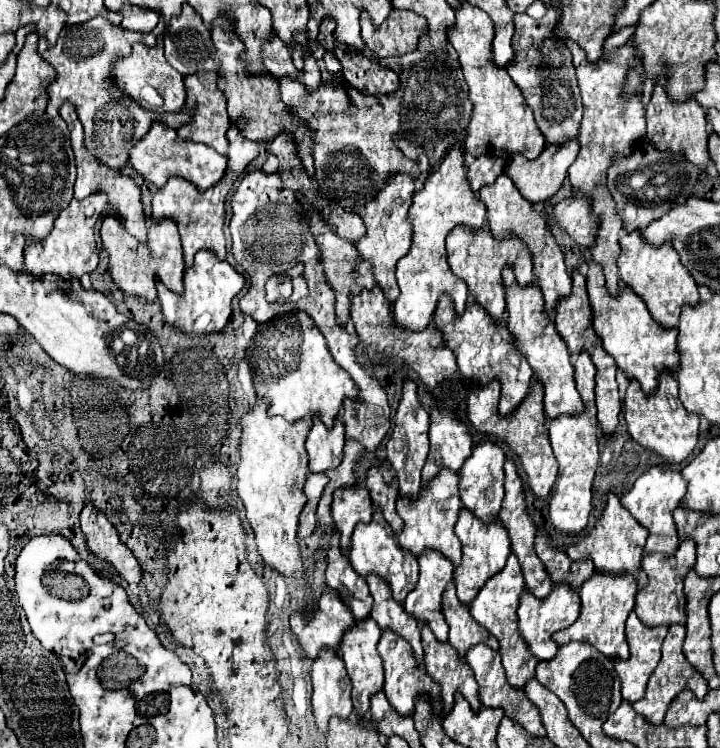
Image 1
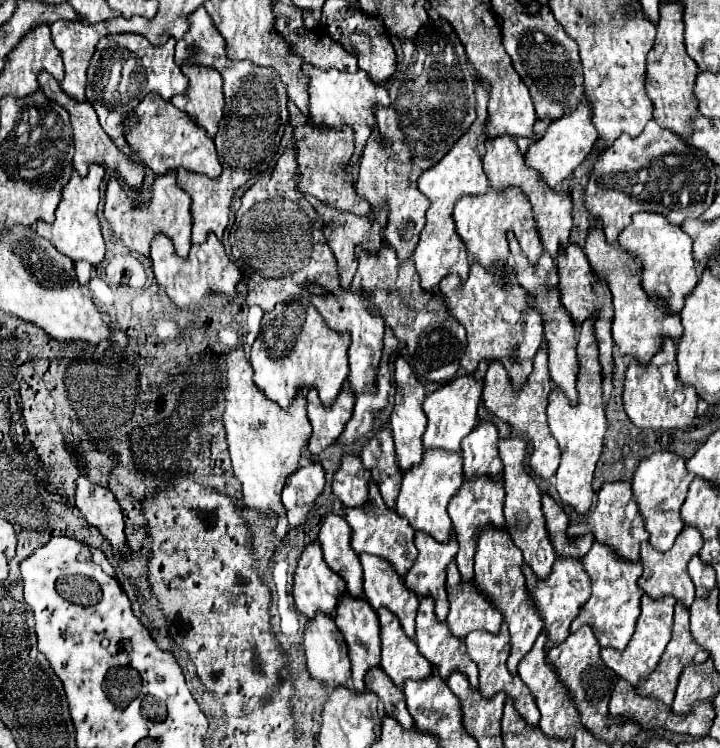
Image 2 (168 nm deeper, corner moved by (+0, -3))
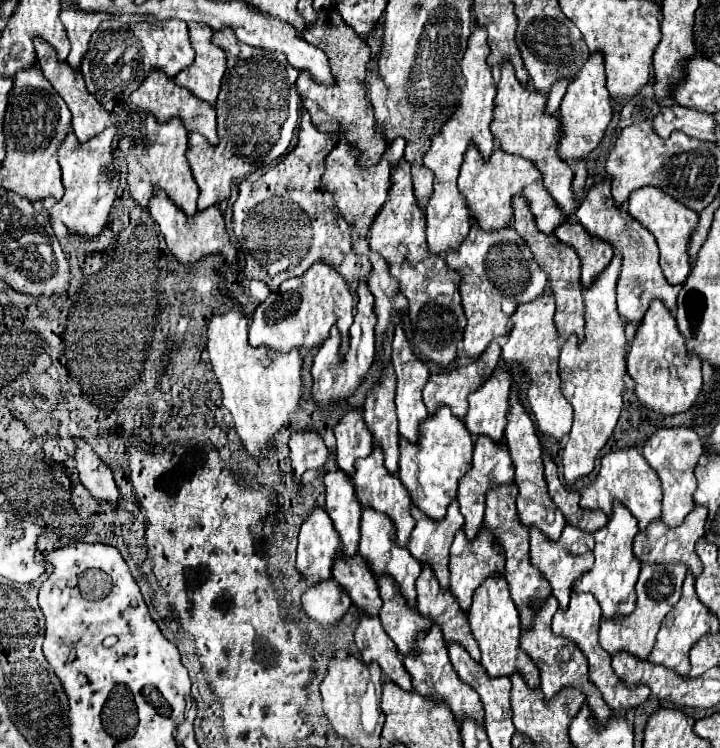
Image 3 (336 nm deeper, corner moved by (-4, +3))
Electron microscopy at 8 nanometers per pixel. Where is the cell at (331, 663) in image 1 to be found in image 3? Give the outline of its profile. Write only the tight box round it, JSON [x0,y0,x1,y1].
[302,578,352,628]

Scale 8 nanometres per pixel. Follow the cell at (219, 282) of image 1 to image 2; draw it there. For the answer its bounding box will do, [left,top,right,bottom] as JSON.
[150,234,242,310]

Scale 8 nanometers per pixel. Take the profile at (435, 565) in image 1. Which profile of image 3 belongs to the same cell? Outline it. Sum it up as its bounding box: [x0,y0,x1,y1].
[408,500,464,588]

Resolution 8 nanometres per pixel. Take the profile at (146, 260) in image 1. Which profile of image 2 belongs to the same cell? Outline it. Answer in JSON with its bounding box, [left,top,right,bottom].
[104,172,192,258]

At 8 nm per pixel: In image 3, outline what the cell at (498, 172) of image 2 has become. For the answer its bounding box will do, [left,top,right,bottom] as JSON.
[490,62,576,218]

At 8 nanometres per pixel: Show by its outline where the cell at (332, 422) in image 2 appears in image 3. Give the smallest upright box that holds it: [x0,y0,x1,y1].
[312,282,376,406]

